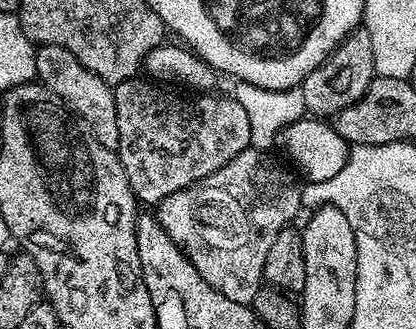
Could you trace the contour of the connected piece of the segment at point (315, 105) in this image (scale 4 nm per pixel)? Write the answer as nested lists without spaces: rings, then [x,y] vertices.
[[[356,29],[335,48],[335,52],[324,63],[317,65],[317,69],[313,69],[313,73],[303,79],[301,86],[307,110],[315,117],[333,117],[341,109],[356,103],[376,77],[373,41],[366,31]]]

